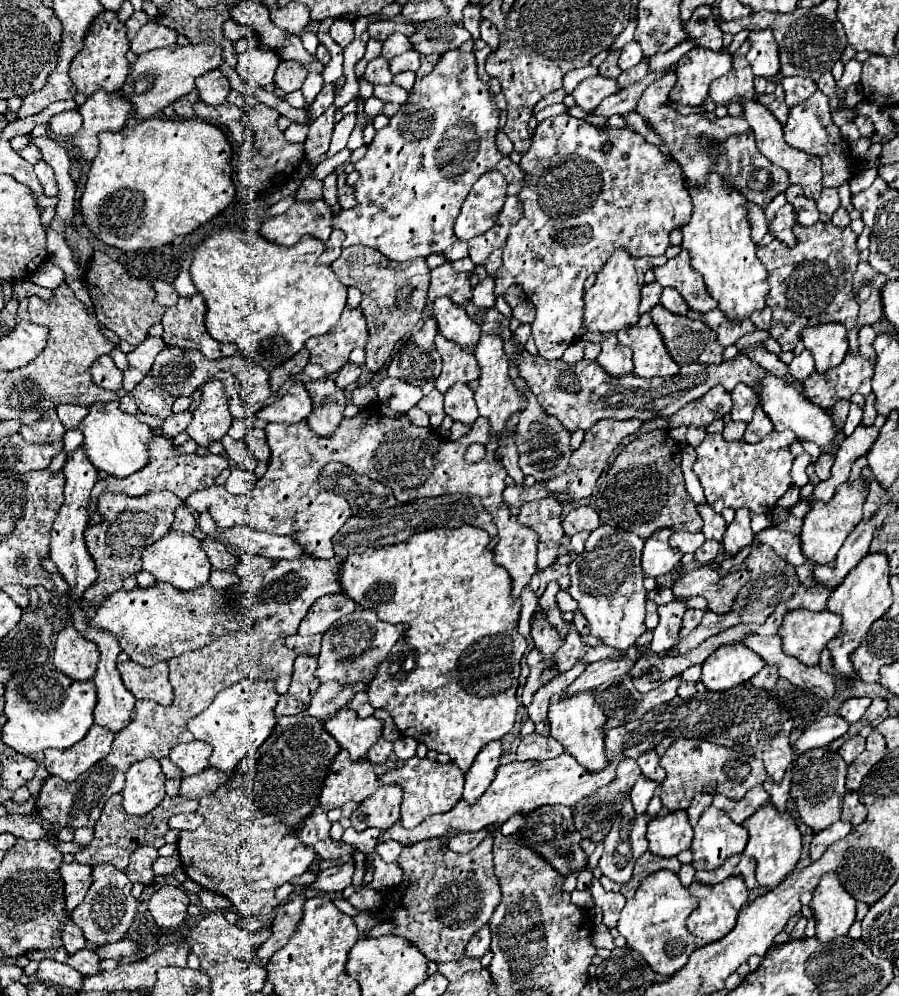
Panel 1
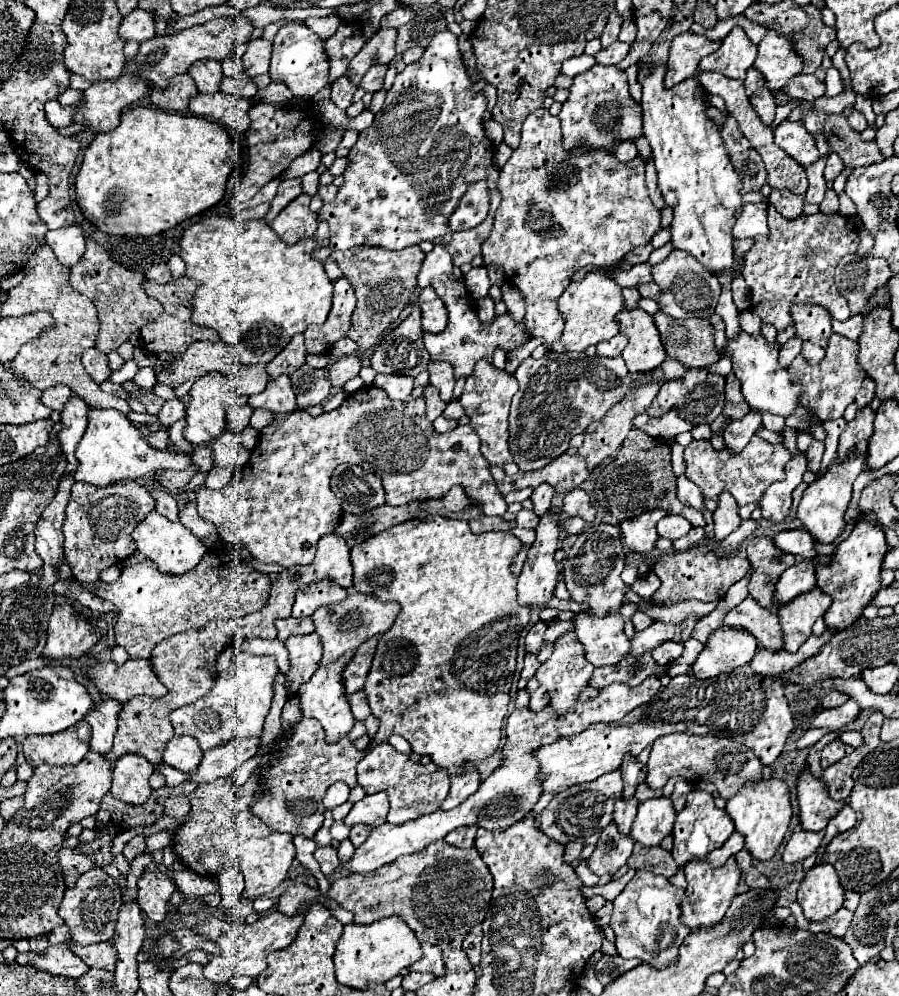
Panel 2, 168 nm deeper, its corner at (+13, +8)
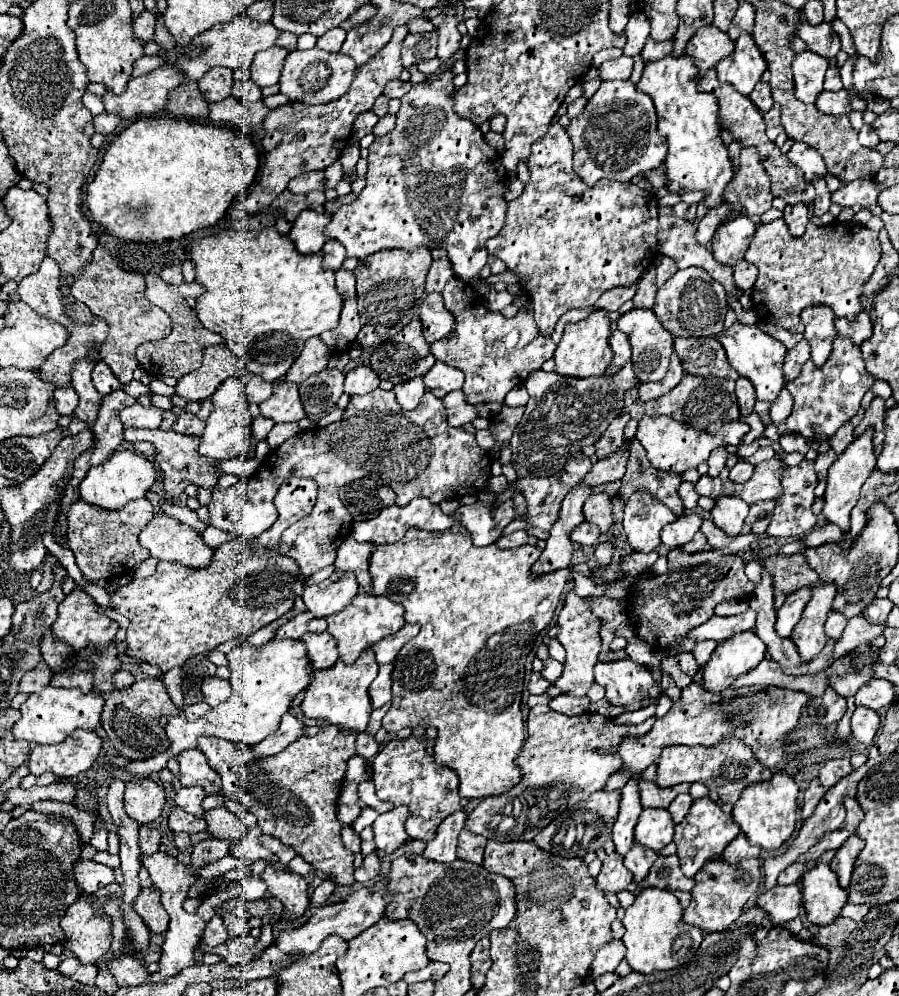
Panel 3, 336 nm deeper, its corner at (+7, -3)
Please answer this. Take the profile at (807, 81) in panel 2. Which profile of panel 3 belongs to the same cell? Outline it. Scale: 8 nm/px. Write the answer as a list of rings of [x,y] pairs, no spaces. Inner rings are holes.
[[[846,90],[840,92],[822,92],[816,106],[824,112],[824,114],[832,114],[832,116],[842,116],[842,114],[850,114],[852,106],[850,106],[850,96]]]

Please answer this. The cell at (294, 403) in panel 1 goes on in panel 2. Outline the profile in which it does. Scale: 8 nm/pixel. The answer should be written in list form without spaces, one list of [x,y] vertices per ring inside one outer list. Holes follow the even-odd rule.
[[[280,375],[278,379],[268,381],[268,387],[262,393],[252,395],[248,399],[248,405],[254,409],[264,409],[264,411],[272,411],[272,413],[294,411],[296,409],[296,395],[292,391],[288,375]]]

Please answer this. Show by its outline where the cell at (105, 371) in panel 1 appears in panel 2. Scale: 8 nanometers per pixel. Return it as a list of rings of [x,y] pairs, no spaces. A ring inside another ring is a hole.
[[[96,347],[88,349],[84,355],[82,355],[82,365],[86,369],[86,373],[96,381],[96,383],[102,383],[110,377],[110,367],[108,367],[108,357],[106,353],[98,351]]]

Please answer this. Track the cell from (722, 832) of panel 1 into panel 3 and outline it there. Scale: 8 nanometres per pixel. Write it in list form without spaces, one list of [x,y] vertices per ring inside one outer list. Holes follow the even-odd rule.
[[[708,796],[694,800],[684,822],[680,822],[674,832],[674,844],[678,846],[678,858],[684,874],[688,874],[688,878],[694,878],[706,862],[722,856],[724,848],[736,838],[736,834],[740,834],[740,826],[730,814],[724,814],[716,802],[712,802]]]

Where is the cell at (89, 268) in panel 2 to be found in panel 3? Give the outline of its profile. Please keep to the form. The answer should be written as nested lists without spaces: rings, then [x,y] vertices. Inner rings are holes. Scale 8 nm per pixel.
[[[96,246],[92,262],[74,280],[72,296],[108,324],[108,338],[100,346],[100,358],[112,368],[114,376],[124,388],[128,382],[132,382],[132,372],[138,368],[134,358],[136,348],[144,342],[154,342],[168,336],[172,326],[168,314],[144,298],[144,276],[140,272],[122,270],[104,246]]]

